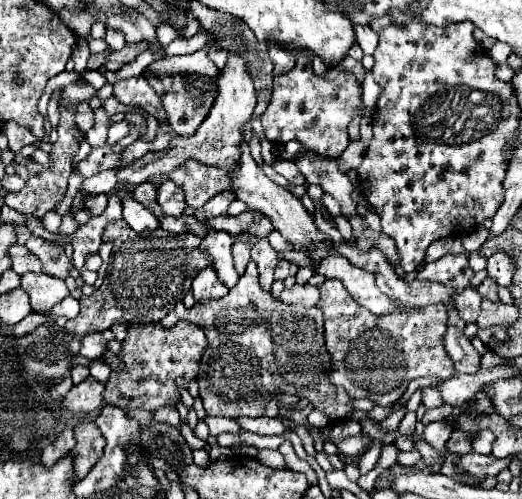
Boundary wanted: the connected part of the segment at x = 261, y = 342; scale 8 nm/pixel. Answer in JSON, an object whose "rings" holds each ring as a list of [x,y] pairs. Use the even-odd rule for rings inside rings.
{"rings":[[[254,261],[226,297],[196,303],[192,323],[204,329],[210,343],[202,359],[206,373],[198,377],[200,397],[210,415],[262,417],[270,393],[306,397],[336,421],[352,411],[350,395],[328,381],[332,363],[324,347],[322,311],[304,305],[276,305],[276,299],[260,287]]]}

